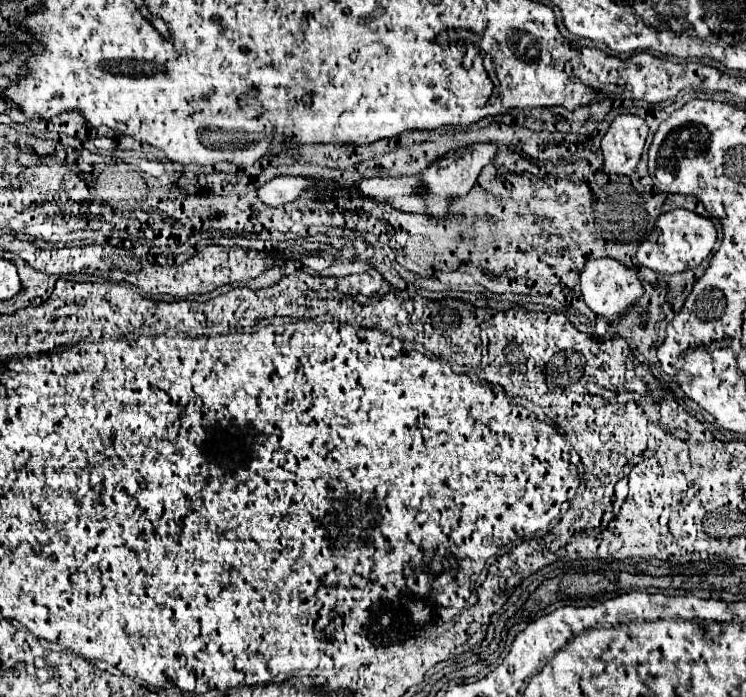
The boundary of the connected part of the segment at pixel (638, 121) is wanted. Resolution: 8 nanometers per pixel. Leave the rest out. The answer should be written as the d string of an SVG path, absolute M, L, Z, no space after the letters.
M620 114L612 120L608 132L602 138L602 170L606 174L630 176L642 156L642 148L648 136L648 124L640 116Z

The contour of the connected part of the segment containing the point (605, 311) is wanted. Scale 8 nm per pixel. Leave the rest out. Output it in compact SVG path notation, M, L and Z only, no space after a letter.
M598 258L598 260L586 262L584 272L580 276L580 287L586 304L596 314L602 314L606 318L622 316L644 294L644 288L638 280L636 272L626 268L622 262L612 260L612 258Z

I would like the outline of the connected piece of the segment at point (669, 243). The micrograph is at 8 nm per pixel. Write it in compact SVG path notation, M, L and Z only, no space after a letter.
M676 208L662 214L656 220L656 228L652 228L650 236L638 248L638 262L642 266L652 268L660 274L676 274L690 268L696 268L714 248L716 242L716 228L710 218L690 212L686 208Z

